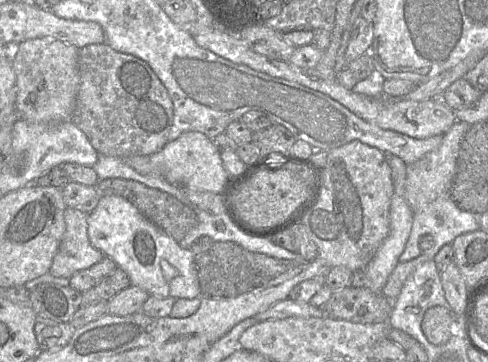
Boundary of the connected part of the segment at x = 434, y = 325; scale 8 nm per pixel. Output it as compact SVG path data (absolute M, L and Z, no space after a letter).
M433 306L423 317L421 328L427 340L433 345L444 345L451 337L454 313L450 307Z

